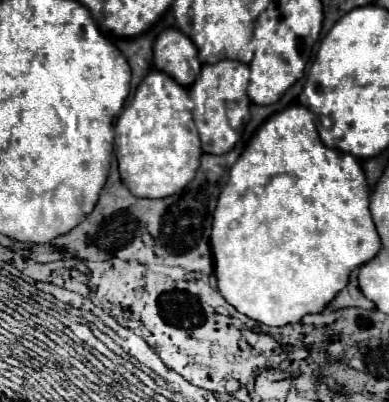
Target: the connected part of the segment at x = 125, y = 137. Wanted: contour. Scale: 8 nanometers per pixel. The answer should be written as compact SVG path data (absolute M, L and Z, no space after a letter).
M151 71L137 87L133 101L119 115L115 125L115 145L121 181L135 197L161 199L179 193L199 167L201 141L193 119L195 103L189 87L181 87L167 73Z

